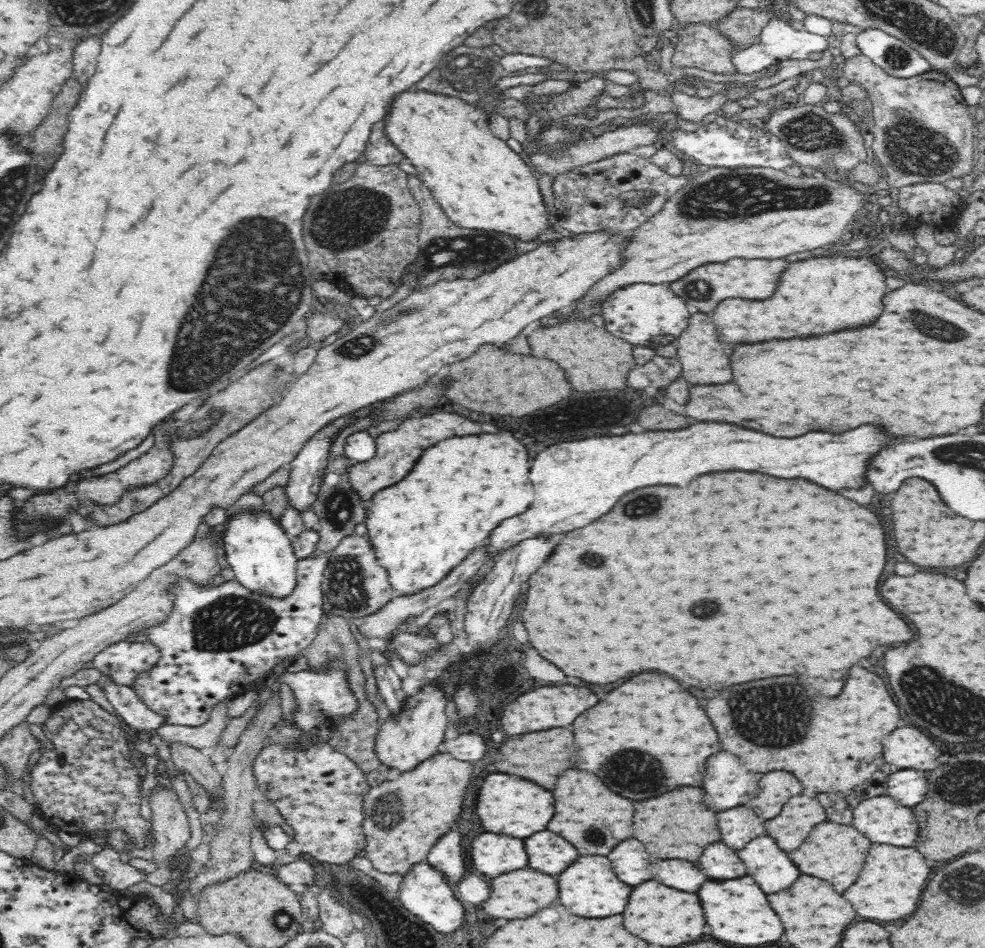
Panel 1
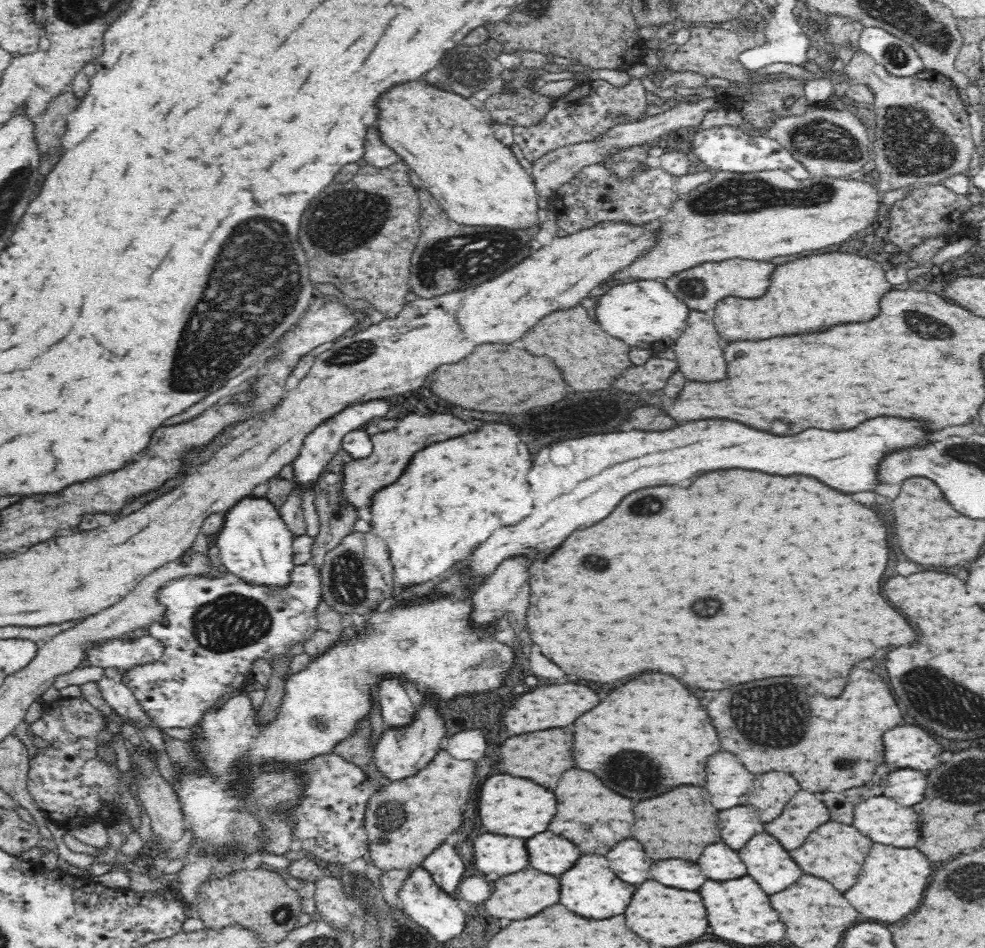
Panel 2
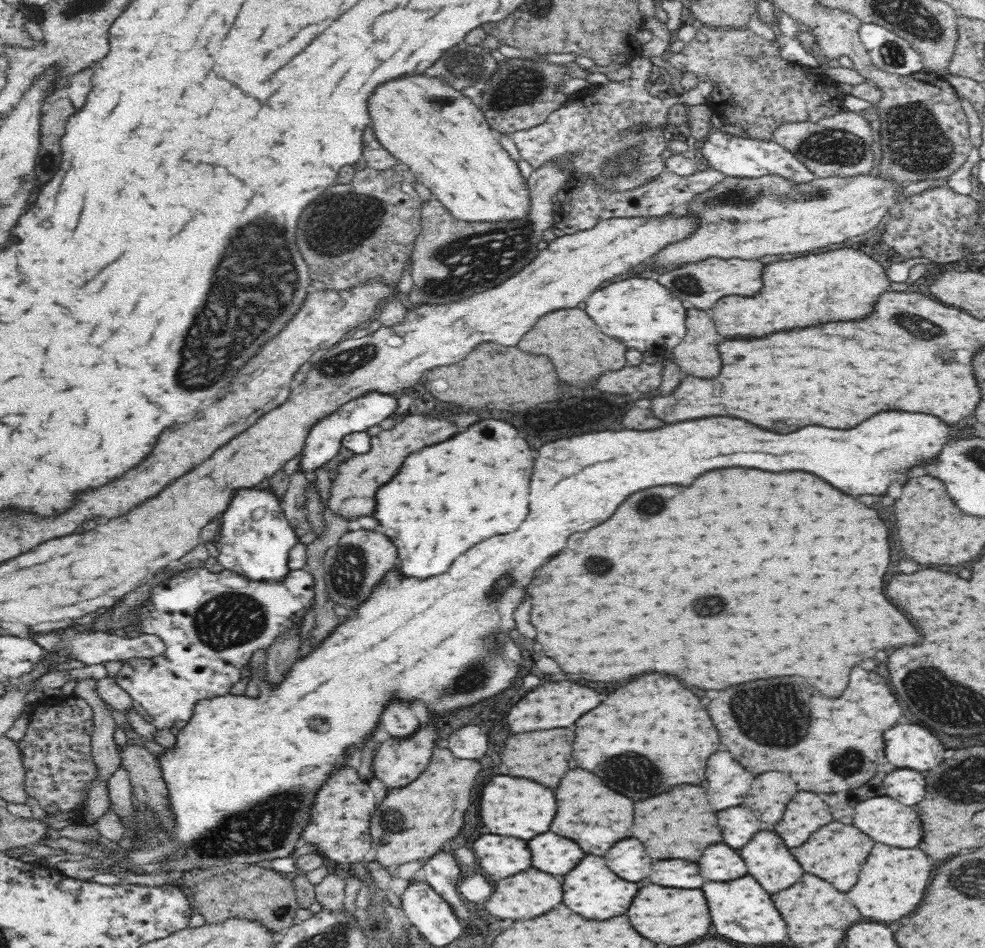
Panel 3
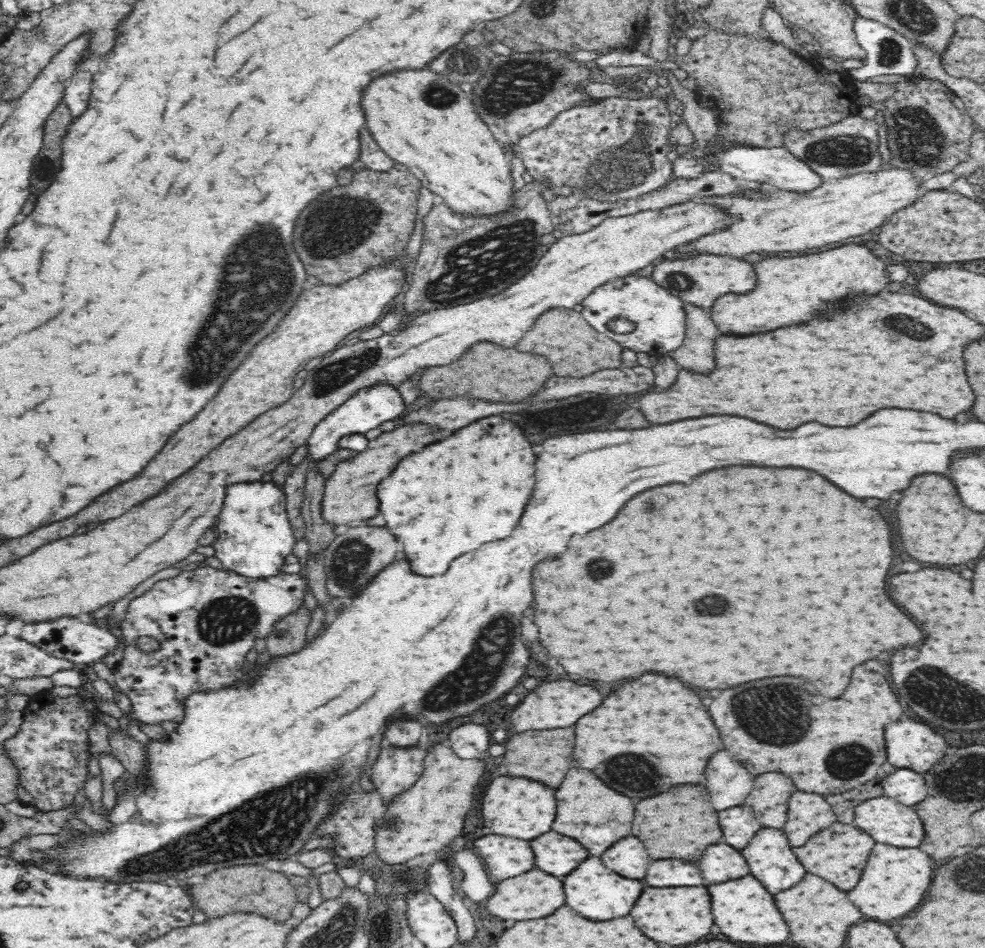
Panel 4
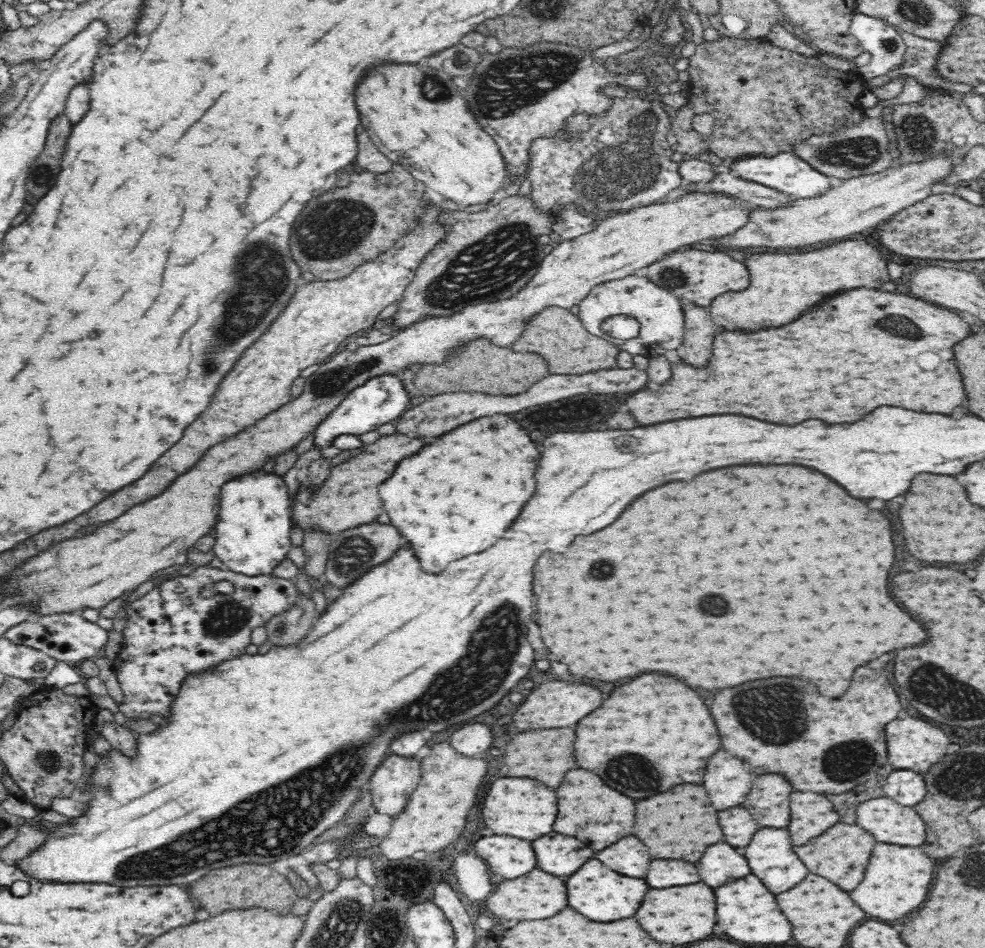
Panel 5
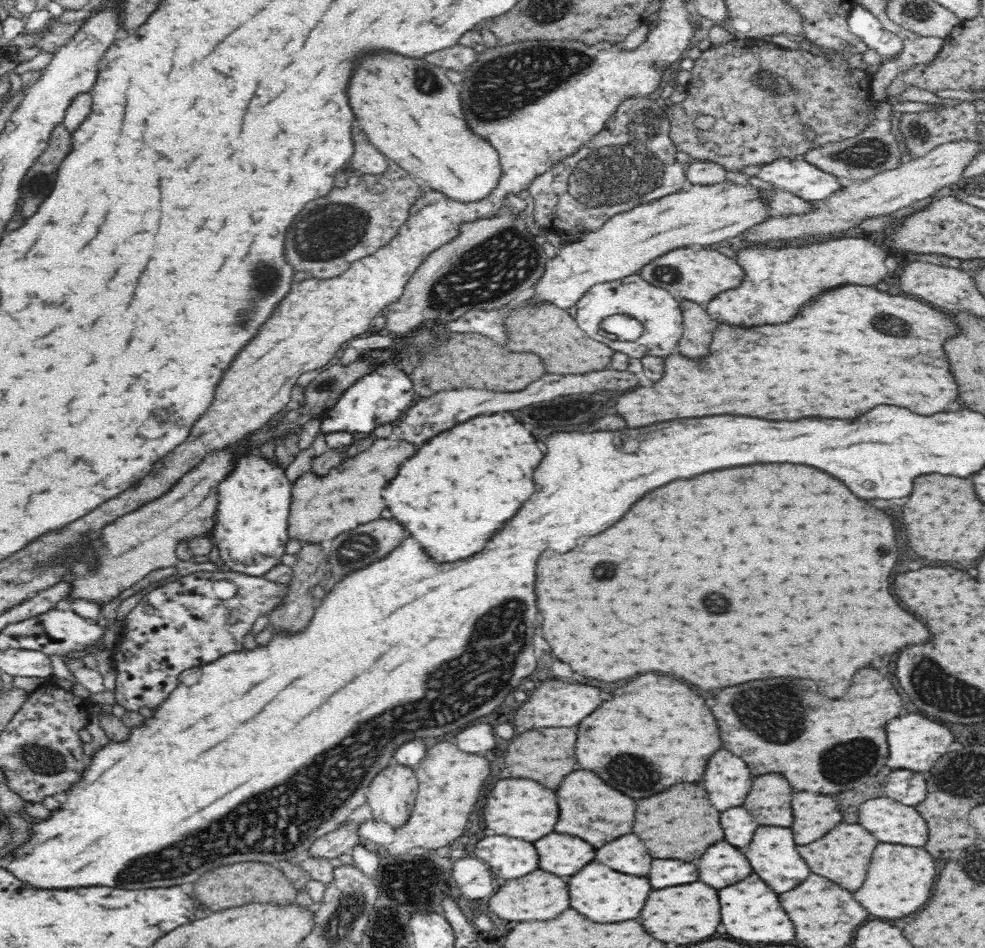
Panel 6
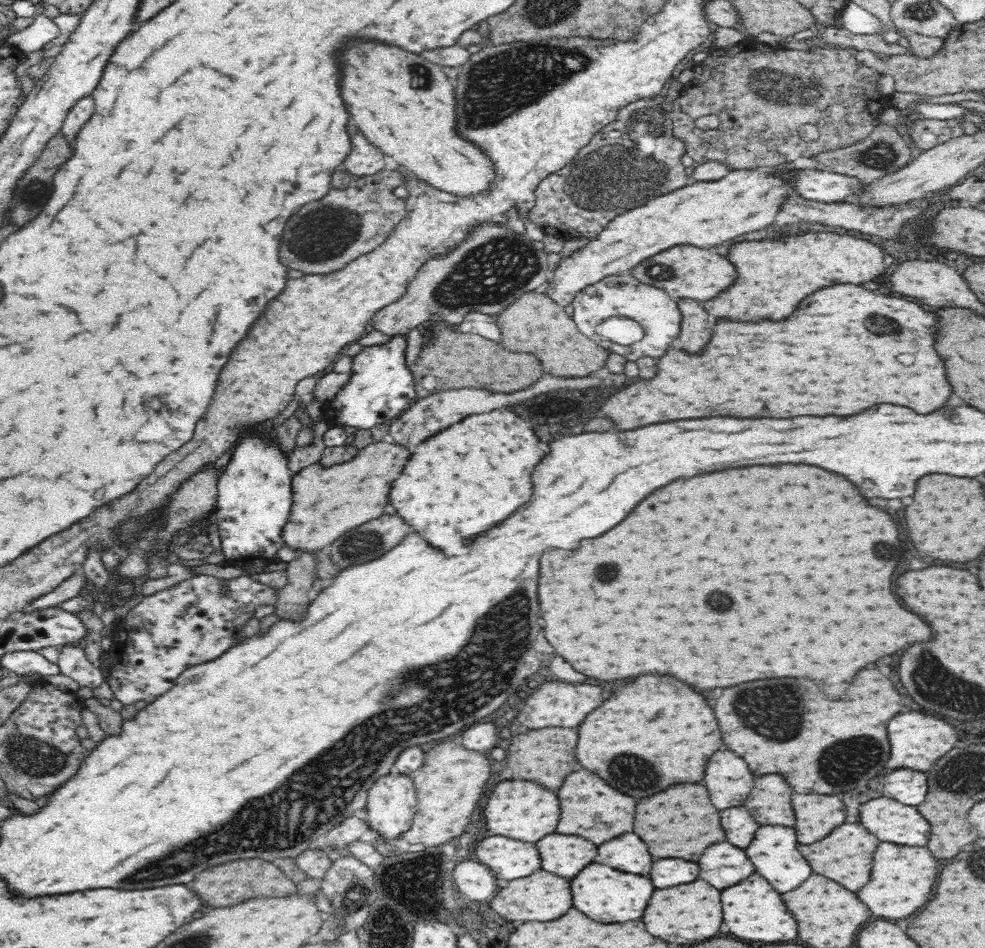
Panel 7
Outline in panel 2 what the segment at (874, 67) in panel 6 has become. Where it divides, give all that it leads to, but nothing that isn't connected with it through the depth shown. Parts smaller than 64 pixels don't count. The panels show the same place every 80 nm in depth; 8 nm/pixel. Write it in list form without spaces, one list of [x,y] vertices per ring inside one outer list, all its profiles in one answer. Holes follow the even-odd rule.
[[[863,27],[857,44],[894,76],[909,77],[925,70],[924,62],[910,44],[881,28]]]

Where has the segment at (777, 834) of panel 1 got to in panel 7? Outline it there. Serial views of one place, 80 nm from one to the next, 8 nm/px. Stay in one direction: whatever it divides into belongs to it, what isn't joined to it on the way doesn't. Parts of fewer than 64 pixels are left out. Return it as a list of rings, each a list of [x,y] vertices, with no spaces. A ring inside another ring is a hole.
[[[794,794],[796,836],[800,844],[812,844],[832,832],[834,826],[844,824],[844,806],[836,796],[818,794]]]

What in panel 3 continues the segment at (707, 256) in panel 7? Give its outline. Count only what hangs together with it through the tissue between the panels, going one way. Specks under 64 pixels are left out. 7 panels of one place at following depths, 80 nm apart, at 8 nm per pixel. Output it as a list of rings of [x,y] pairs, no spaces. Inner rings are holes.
[[[704,260],[702,264],[688,264],[688,268],[678,268],[659,275],[658,282],[687,306],[709,311],[725,296],[756,296],[764,286],[762,280],[764,264],[758,260]]]

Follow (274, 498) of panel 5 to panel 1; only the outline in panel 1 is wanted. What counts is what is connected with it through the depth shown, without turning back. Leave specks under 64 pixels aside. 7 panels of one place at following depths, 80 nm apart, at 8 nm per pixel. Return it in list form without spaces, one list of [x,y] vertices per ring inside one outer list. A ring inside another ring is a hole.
[[[265,512],[230,513],[224,525],[223,548],[226,560],[234,571],[234,580],[250,592],[271,599],[285,599],[292,596],[297,584],[297,562],[291,540],[278,522]]]

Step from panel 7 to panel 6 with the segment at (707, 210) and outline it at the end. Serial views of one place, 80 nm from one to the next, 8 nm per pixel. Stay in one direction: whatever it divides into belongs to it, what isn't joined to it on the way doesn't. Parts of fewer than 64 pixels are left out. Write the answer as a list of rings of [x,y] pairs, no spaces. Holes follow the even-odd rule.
[[[727,171],[723,182],[710,185],[694,185],[688,191],[670,193],[658,200],[650,200],[644,204],[611,216],[600,228],[595,231],[588,230],[577,241],[564,242],[554,258],[549,258],[543,268],[543,273],[538,277],[538,282],[532,286],[534,294],[528,300],[530,306],[540,304],[554,304],[558,308],[570,308],[576,306],[576,302],[582,298],[594,285],[604,282],[612,282],[638,273],[646,264],[660,258],[678,248],[690,247],[692,244],[716,244],[726,238],[734,238],[746,228],[754,225],[754,220],[762,220],[768,208],[762,206],[758,200],[760,188],[763,187],[755,178],[749,177],[741,171]]]

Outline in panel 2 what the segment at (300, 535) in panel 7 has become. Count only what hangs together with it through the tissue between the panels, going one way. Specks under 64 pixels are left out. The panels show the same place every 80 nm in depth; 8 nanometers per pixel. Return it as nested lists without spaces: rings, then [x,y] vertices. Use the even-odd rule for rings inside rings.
[[[432,414],[430,418],[426,416],[406,416],[401,415],[396,423],[396,428],[390,432],[377,433],[371,436],[374,454],[366,460],[354,459],[350,462],[342,472],[342,483],[348,503],[356,504],[356,506],[368,506],[372,502],[372,496],[376,490],[394,484],[400,474],[404,474],[404,470],[408,468],[410,460],[414,458],[416,452],[424,450],[428,444],[432,442],[440,442],[446,438],[454,438],[454,436],[464,436],[472,430],[472,426],[468,426],[468,422],[452,416],[452,414]]]

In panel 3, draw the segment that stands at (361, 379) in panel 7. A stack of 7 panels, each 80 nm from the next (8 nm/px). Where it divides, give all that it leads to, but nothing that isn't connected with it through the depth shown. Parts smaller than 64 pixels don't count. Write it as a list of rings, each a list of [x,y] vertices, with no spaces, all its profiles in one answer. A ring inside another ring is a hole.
[[[370,392],[370,395],[359,400],[352,400],[330,416],[326,416],[314,428],[311,428],[309,435],[305,438],[300,456],[299,471],[302,474],[320,470],[326,462],[333,460],[343,447],[343,438],[350,433],[364,432],[370,427],[380,425],[382,420],[392,416],[398,406],[398,399],[392,395]]]

